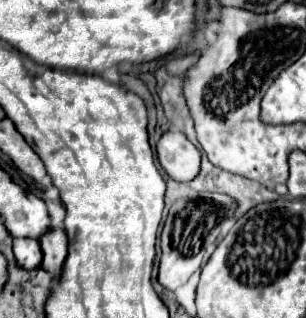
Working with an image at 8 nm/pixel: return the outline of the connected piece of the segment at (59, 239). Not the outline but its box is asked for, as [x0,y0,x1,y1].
[40,228,68,278]

